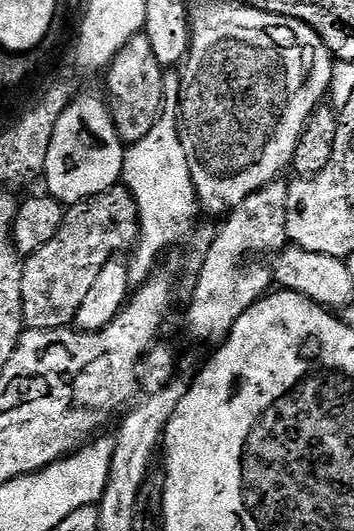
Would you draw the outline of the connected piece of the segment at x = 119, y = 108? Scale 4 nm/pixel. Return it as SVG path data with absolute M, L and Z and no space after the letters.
M144 34L133 36L119 50L105 76L106 88L111 96L108 103L114 113L114 123L118 126L118 136L127 145L140 142L140 138L148 138L148 130L152 130L162 117L162 105L166 99L164 67L153 54L148 37Z

